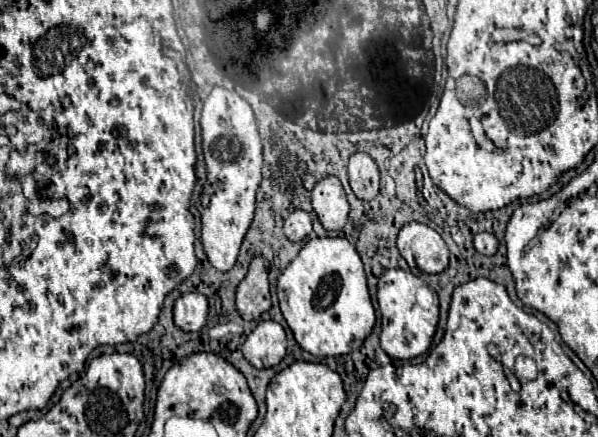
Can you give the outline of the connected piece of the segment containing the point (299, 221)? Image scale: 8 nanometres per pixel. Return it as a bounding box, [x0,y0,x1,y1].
[283,210,311,242]

